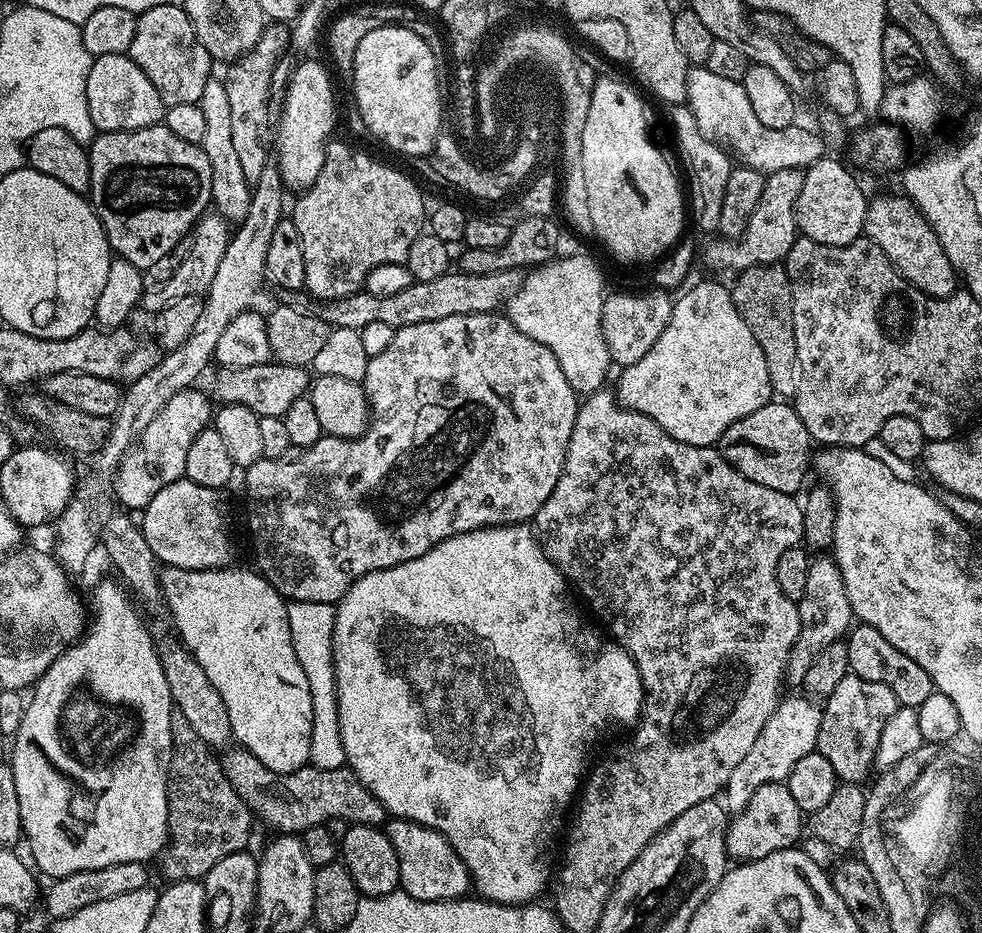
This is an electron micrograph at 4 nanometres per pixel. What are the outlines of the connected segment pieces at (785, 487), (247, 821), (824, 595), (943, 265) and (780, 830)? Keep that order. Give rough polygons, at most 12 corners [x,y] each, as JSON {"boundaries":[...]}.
{"boundaries":[[[791,403],[720,436],[726,462],[770,490],[805,487],[814,441]],[[172,713],[165,881],[249,847],[254,813]],[[813,559],[798,602],[800,629],[786,680],[810,662],[854,624],[835,559]],[[907,196],[869,199],[863,235],[927,296],[958,277]],[[787,783],[758,786],[724,839],[736,862],[801,839]]]}

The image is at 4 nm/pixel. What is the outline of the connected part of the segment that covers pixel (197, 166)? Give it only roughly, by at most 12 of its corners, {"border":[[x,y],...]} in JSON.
{"border":[[162,122],[101,132],[90,203],[143,270],[212,204],[210,158]]}

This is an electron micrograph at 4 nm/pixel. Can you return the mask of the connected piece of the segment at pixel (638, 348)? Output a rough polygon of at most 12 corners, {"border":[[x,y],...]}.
{"border":[[667,291],[612,292],[602,338],[627,366],[658,342],[674,303]]}

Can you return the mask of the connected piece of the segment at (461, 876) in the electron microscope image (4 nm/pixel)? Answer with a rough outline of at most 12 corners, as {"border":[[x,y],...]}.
{"border":[[387,821],[410,898],[469,895],[466,866],[443,834]]}

